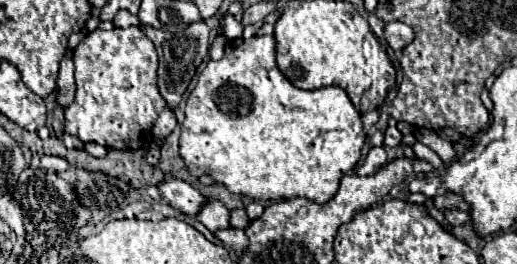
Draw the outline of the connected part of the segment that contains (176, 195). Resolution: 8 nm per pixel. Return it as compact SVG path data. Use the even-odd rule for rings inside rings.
M168 177L158 185L162 197L178 211L186 213L186 215L196 215L200 211L200 205L204 205L204 197L190 187L186 181L176 179L176 177Z

